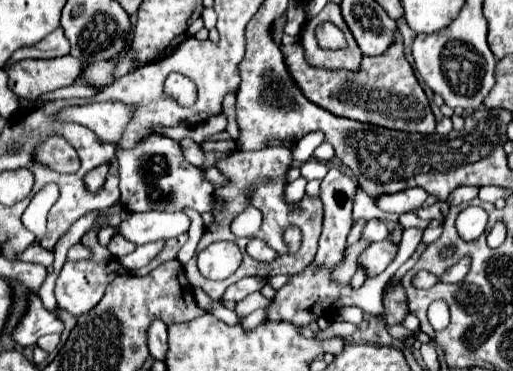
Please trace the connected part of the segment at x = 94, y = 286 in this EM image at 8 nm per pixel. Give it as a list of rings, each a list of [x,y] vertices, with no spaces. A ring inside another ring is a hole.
[[[113,205],[111,209],[101,209],[99,211],[99,217],[97,221],[93,223],[93,227],[83,235],[81,243],[85,247],[91,249],[91,259],[85,259],[85,261],[75,261],[75,263],[65,263],[59,277],[57,277],[57,285],[55,285],[55,297],[57,297],[57,303],[61,309],[69,311],[71,315],[81,315],[81,313],[87,313],[89,309],[93,309],[103,293],[105,293],[105,287],[115,279],[117,275],[122,275],[127,272],[127,270],[117,263],[117,259],[105,249],[99,245],[97,241],[97,231],[99,227],[103,225],[103,221],[107,221],[107,225],[111,227],[117,227],[121,223],[121,207],[119,205]]]

